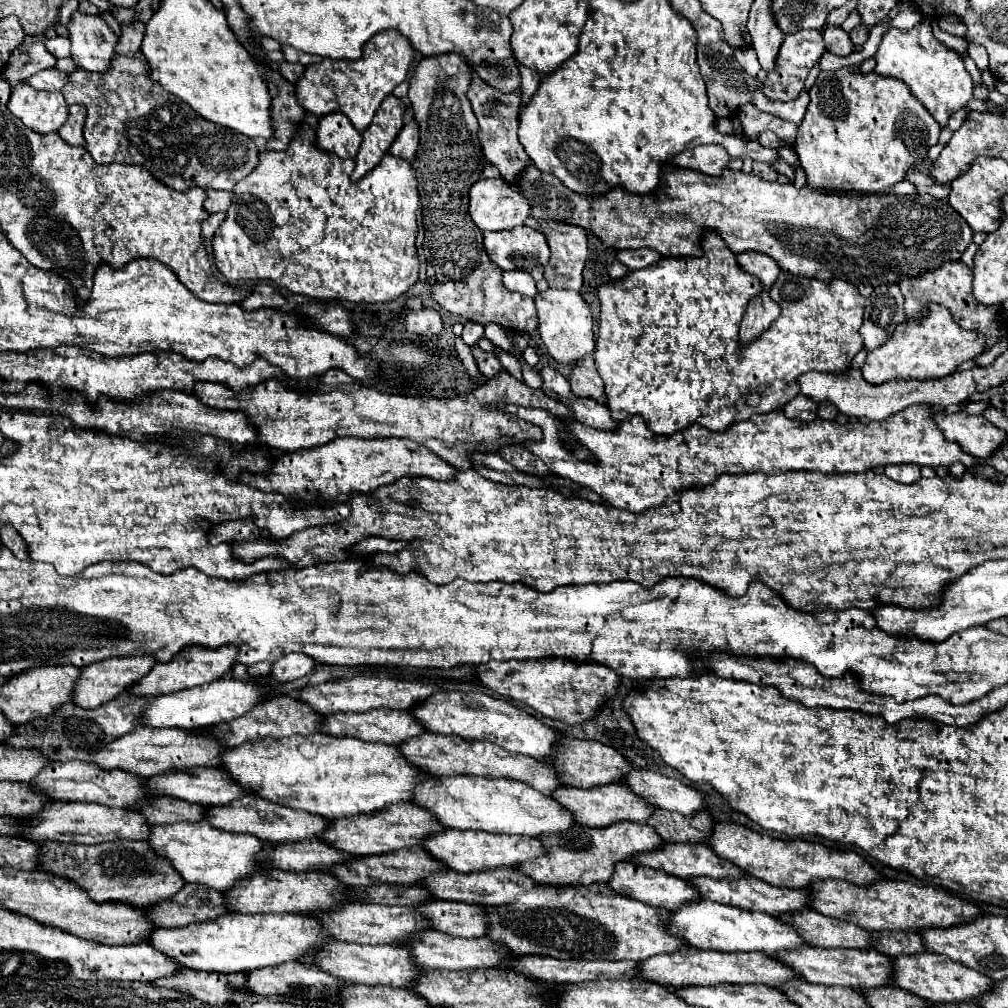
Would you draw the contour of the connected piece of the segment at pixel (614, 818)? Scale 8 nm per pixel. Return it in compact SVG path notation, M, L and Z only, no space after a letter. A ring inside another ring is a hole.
M606 784L606 786L588 788L588 790L560 786L560 790L556 790L554 796L550 796L550 798L554 798L560 806L566 806L566 810L570 810L574 814L574 818L578 818L578 824L588 826L588 828L604 828L604 826L610 826L620 820L646 822L646 818L650 818L654 812L654 806L650 806L648 802L642 802L642 798L632 794L628 790L628 786L622 786L622 784Z

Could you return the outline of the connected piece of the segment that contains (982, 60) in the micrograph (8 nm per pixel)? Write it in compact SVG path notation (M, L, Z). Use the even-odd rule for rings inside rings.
M968 42L968 48L966 48L968 56L976 62L976 66L982 70L982 68L988 68L988 54L986 54L986 48L984 46L978 46L974 42Z

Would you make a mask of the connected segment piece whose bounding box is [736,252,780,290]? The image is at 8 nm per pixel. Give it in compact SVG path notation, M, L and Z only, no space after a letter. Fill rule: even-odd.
M742 252L742 254L736 254L736 262L738 262L738 266L740 266L744 272L756 276L766 290L774 284L774 280L776 280L778 274L780 274L778 264L776 264L770 256L766 256L766 254Z

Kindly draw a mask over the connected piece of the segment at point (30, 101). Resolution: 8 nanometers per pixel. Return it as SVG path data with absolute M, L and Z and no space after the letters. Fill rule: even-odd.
M30 84L12 86L8 110L34 132L56 132L68 118L68 104L60 92L34 90Z

